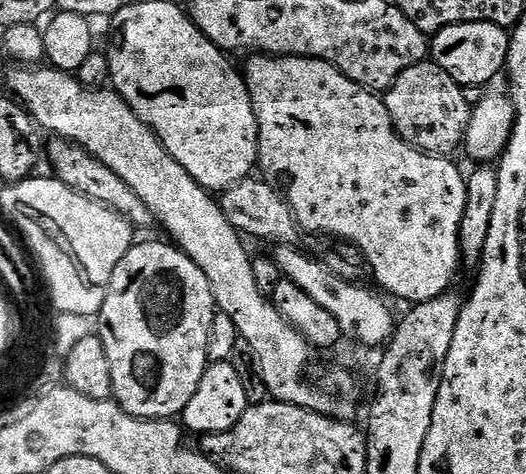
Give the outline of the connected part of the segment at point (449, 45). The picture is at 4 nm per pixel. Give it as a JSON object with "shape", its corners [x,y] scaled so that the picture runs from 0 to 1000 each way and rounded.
{"shape":[[[876,46],[865,55],[844,59],[823,74],[814,89],[816,120],[867,177],[880,186],[894,181],[924,181],[949,154],[962,146],[962,120],[970,99],[970,76],[960,55],[945,55],[933,46]]]}

